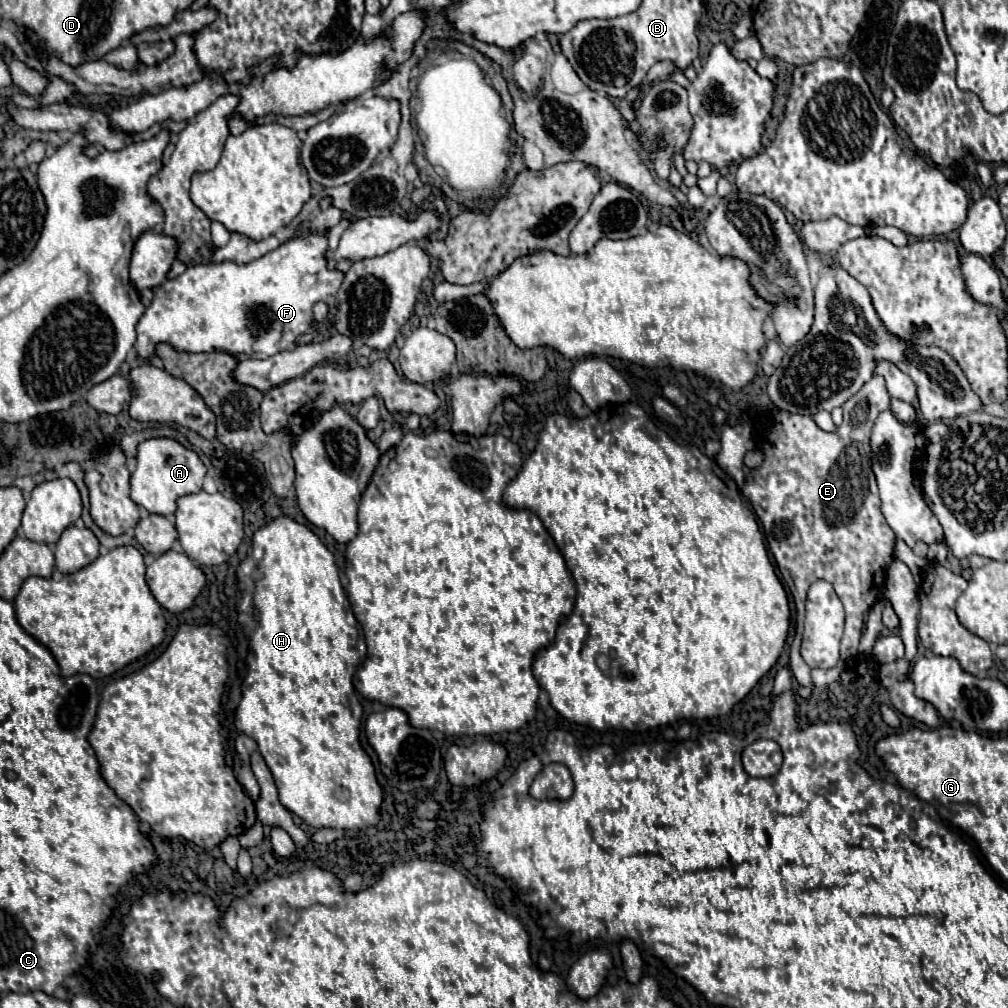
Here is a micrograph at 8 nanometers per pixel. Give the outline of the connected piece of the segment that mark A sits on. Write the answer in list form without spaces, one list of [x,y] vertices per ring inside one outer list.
[[[149,438],[137,446],[137,466],[131,474],[131,500],[137,506],[143,506],[151,514],[171,516],[177,508],[177,496],[195,494],[203,486],[205,464],[201,458],[179,444],[173,438]]]

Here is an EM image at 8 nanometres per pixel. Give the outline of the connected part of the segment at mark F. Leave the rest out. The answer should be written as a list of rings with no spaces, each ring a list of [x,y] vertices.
[[[299,228],[279,248],[249,264],[209,262],[189,266],[181,276],[165,280],[161,286],[153,288],[155,298],[137,324],[137,354],[141,358],[149,358],[159,342],[171,342],[177,350],[185,352],[221,350],[233,356],[247,354],[249,358],[269,358],[277,352],[293,350],[295,338],[313,326],[313,304],[321,300],[329,306],[331,312],[335,312],[339,304],[337,290],[345,274],[327,268],[327,250],[327,232],[311,232],[309,228]]]

